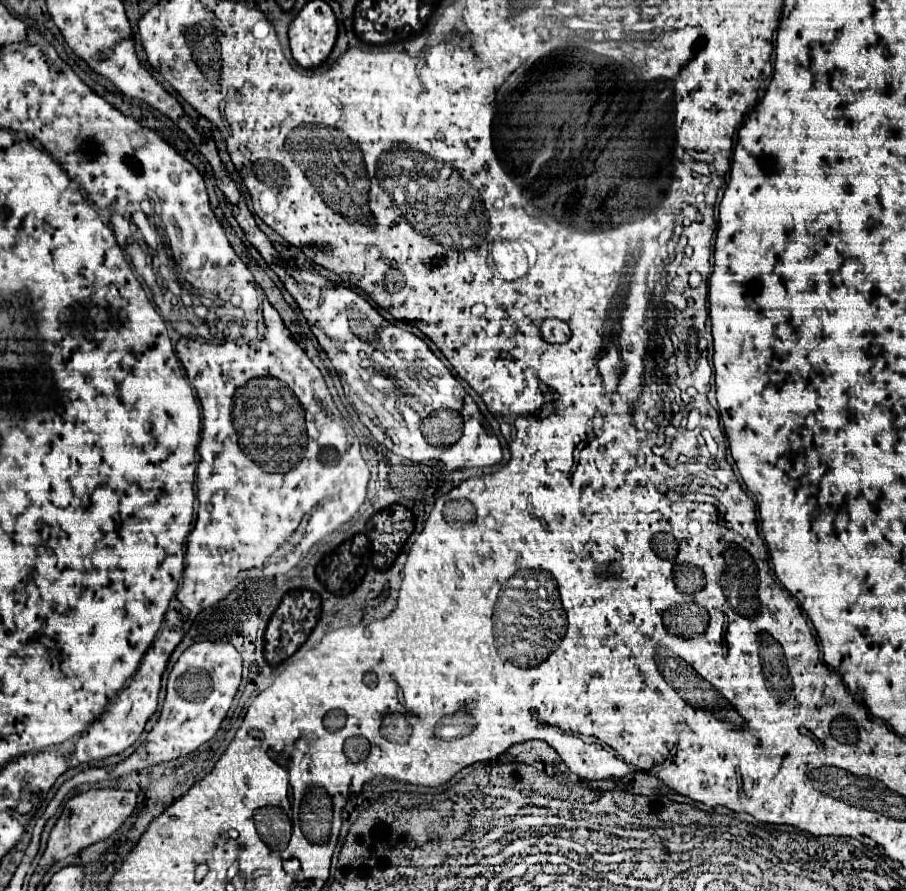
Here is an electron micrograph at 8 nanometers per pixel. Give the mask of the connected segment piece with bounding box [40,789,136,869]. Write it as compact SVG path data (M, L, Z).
M90 789L86 793L72 797L66 803L62 815L58 817L58 821L50 833L48 847L40 859L40 867L48 869L56 861L66 859L68 855L76 855L82 849L108 839L132 815L134 807L136 807L136 793L122 791L122 789Z

